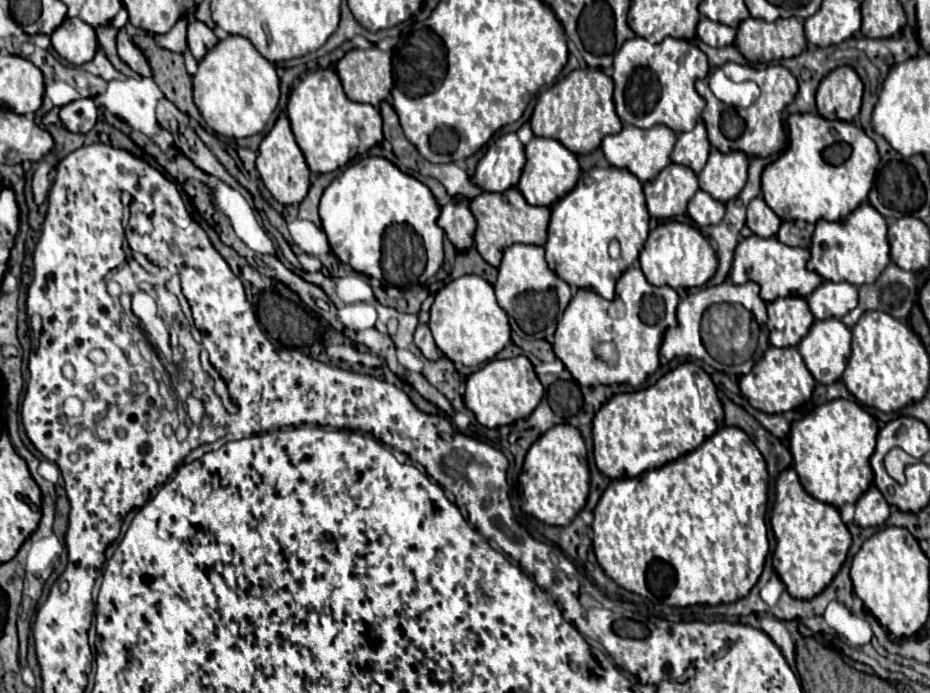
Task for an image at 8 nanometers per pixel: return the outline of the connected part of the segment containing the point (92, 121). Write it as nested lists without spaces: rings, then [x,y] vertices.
[[[78,99],[64,105],[58,113],[64,127],[72,133],[88,133],[96,125],[96,105],[88,99]]]

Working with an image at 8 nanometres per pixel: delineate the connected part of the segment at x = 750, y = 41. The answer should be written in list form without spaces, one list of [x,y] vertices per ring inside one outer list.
[[[750,17],[738,27],[736,47],[752,65],[762,65],[800,55],[806,49],[806,37],[802,23],[794,17],[774,23]]]

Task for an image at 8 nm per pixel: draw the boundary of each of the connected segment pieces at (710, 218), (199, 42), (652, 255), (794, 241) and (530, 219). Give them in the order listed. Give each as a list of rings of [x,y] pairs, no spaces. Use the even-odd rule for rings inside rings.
[[[698,191],[688,203],[688,215],[698,227],[718,225],[724,217],[724,203],[712,199],[708,193]]]
[[[192,21],[188,25],[188,49],[196,61],[200,61],[216,43],[218,43],[218,37],[204,23]]]
[[[668,221],[650,231],[648,241],[640,253],[640,269],[644,277],[656,287],[702,287],[716,273],[716,253],[700,229]]]
[[[783,221],[780,231],[778,231],[778,239],[784,245],[790,247],[810,247],[812,241],[812,233],[814,233],[815,223],[806,223],[806,221]]]
[[[516,187],[504,193],[488,193],[488,191],[480,193],[470,201],[470,211],[478,223],[476,235],[474,235],[476,249],[484,257],[484,261],[490,263],[492,267],[500,265],[502,251],[514,243],[528,243],[528,245],[540,245],[540,247],[544,247],[546,243],[550,209],[528,205]]]

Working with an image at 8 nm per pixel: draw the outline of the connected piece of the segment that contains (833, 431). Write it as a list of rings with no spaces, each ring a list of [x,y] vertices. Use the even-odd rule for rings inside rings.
[[[848,399],[828,401],[794,421],[790,427],[790,453],[802,487],[814,499],[834,507],[856,503],[856,499],[868,491],[874,479],[870,455],[876,447],[876,435],[876,419],[858,403]]]

